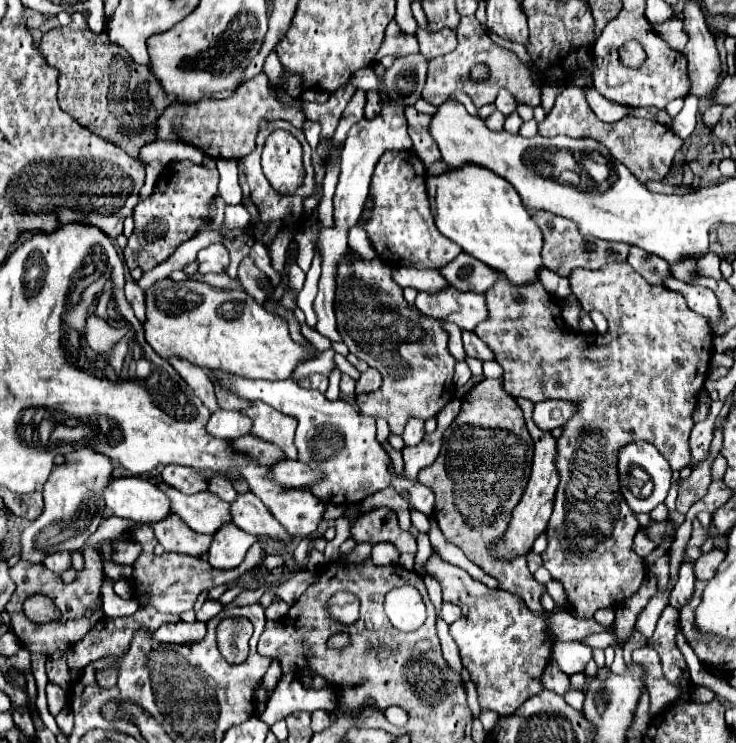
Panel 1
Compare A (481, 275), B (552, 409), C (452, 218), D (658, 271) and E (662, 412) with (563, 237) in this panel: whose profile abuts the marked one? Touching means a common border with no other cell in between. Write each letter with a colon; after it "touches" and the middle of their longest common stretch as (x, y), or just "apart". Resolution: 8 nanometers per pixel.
A: apart
B: apart
C: touches (541, 234)
D: touches (628, 254)
E: touches (598, 268)

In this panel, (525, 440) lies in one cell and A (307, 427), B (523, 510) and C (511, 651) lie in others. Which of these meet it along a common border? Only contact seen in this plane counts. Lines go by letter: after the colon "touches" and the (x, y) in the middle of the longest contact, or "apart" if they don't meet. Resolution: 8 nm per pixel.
A: touches (432, 493)
B: touches (524, 488)
C: touches (522, 599)

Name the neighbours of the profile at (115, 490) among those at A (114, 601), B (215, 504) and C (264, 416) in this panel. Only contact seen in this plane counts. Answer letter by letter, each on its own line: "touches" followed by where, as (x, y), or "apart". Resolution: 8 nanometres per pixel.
A: apart
B: touches (165, 495)
C: apart

